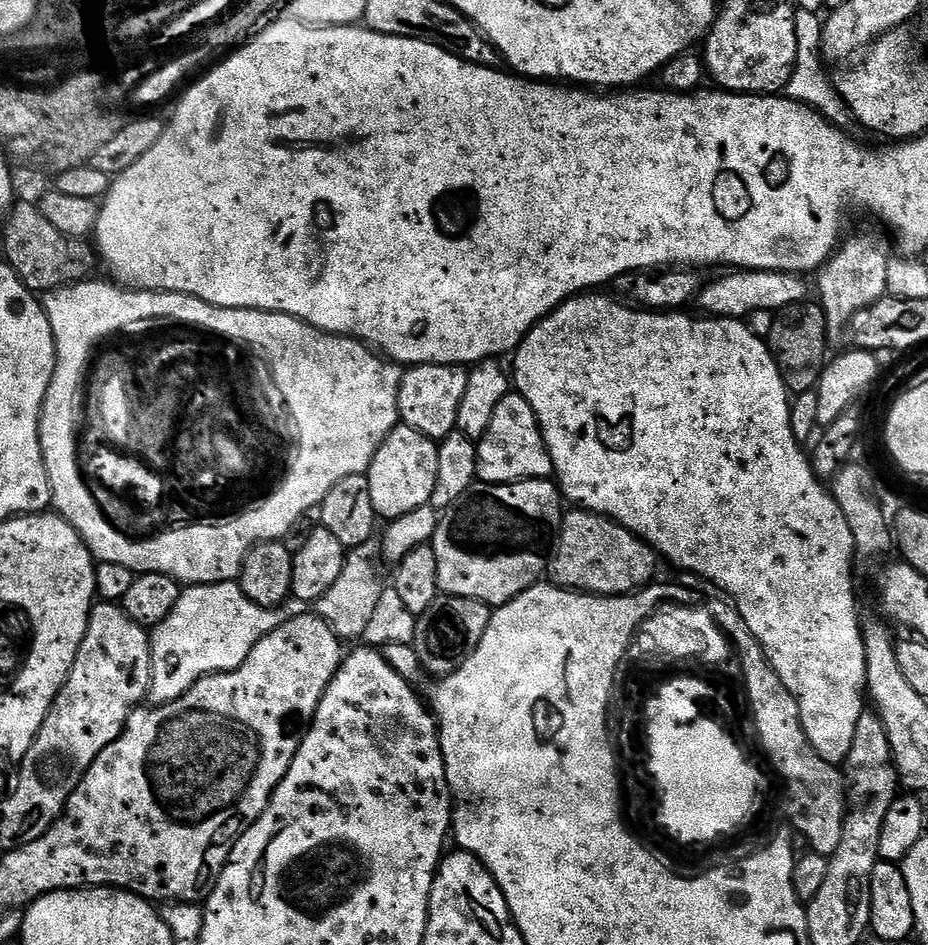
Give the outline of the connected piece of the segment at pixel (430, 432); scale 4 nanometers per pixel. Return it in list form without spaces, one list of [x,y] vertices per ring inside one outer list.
[[[413,364],[401,375],[398,390],[399,423],[410,426],[434,441],[457,431],[458,406],[466,395],[469,369],[462,364]]]

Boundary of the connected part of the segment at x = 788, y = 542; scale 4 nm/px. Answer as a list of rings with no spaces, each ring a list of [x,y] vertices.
[[[577,294],[565,300],[563,304],[559,304],[549,316],[538,321],[524,335],[524,341],[516,347],[515,353],[511,357],[511,360],[513,360],[512,368],[510,364],[510,376],[514,381],[515,391],[519,392],[522,398],[526,398],[526,402],[530,402],[530,406],[538,418],[544,441],[550,450],[554,479],[562,493],[563,499],[577,509],[586,512],[596,512],[599,516],[607,516],[609,520],[615,520],[617,524],[620,524],[626,530],[630,530],[635,536],[640,537],[641,540],[646,541],[663,559],[665,556],[674,567],[681,568],[681,573],[699,576],[701,581],[708,583],[709,580],[714,587],[721,588],[725,592],[721,593],[742,614],[746,626],[750,626],[750,634],[754,634],[754,638],[762,646],[770,666],[774,666],[774,674],[778,674],[778,678],[782,678],[782,686],[786,686],[786,690],[790,690],[790,694],[794,694],[794,698],[798,702],[802,726],[806,730],[806,738],[810,738],[810,746],[814,746],[814,750],[818,750],[818,754],[822,758],[826,758],[826,762],[837,766],[843,765],[844,759],[850,754],[850,742],[854,742],[854,729],[858,726],[858,718],[866,710],[866,689],[868,686],[862,616],[856,613],[856,588],[852,585],[852,560],[855,561],[857,559],[854,534],[850,534],[850,522],[846,522],[846,514],[842,514],[836,497],[832,495],[831,491],[822,483],[820,477],[816,475],[816,471],[812,468],[809,453],[807,451],[803,452],[802,444],[794,436],[794,431],[791,429],[792,405],[790,403],[790,393],[788,387],[782,382],[782,374],[774,362],[772,352],[761,337],[753,334],[751,327],[744,320],[722,320],[719,318],[700,318],[704,320],[695,320],[692,316],[684,316],[688,314],[680,310],[671,312],[641,310],[635,306],[625,306],[619,299],[613,298],[611,295],[609,295],[610,297],[596,295],[600,294]]]

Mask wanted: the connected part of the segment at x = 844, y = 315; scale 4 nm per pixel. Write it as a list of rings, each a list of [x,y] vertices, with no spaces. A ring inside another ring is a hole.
[[[876,232],[854,233],[849,240],[847,237],[847,239],[841,243],[840,247],[837,248],[828,261],[825,262],[824,267],[819,269],[818,275],[815,277],[815,279],[817,278],[816,288],[820,291],[818,303],[822,306],[822,310],[826,314],[829,341],[836,342],[836,340],[840,339],[843,341],[848,331],[848,325],[851,324],[854,316],[862,310],[874,306],[874,302],[878,302],[883,296],[888,295],[886,270],[888,269],[888,261],[890,259],[890,253],[888,253],[890,240],[887,235],[884,236],[879,236]]]

